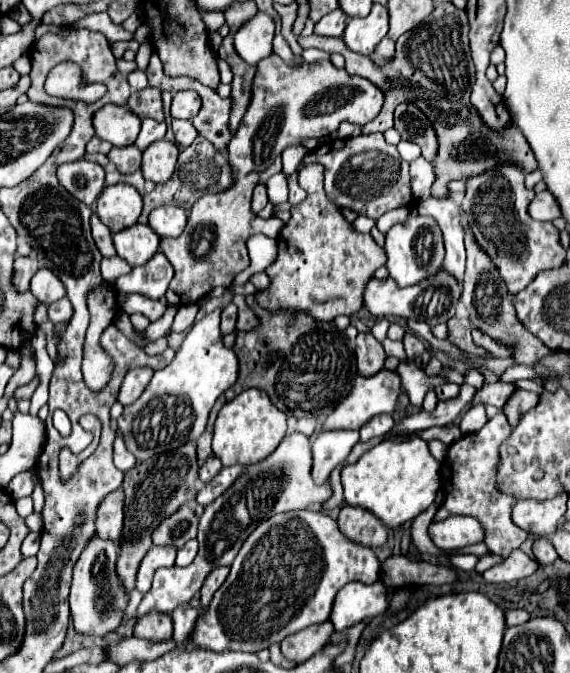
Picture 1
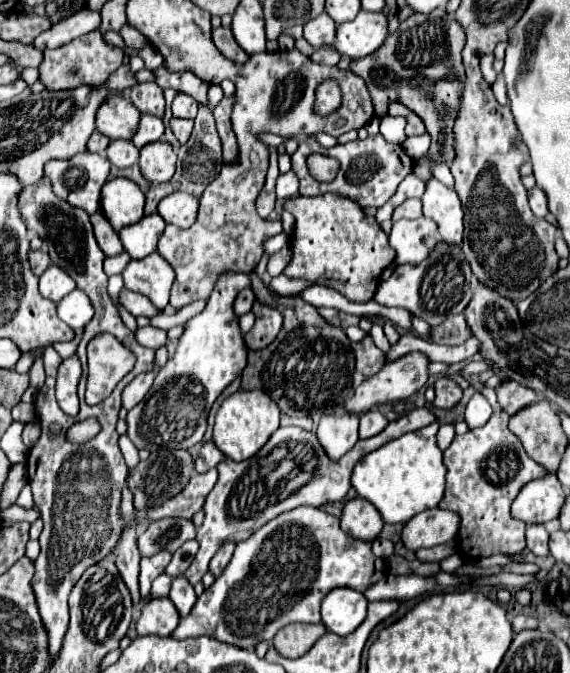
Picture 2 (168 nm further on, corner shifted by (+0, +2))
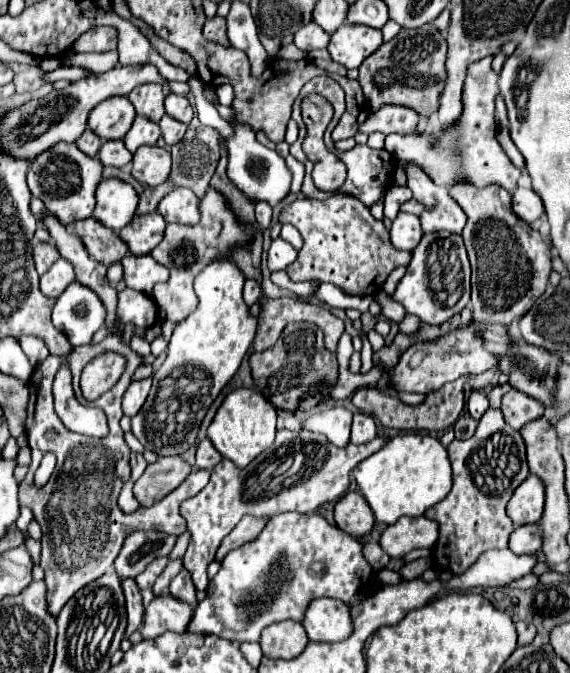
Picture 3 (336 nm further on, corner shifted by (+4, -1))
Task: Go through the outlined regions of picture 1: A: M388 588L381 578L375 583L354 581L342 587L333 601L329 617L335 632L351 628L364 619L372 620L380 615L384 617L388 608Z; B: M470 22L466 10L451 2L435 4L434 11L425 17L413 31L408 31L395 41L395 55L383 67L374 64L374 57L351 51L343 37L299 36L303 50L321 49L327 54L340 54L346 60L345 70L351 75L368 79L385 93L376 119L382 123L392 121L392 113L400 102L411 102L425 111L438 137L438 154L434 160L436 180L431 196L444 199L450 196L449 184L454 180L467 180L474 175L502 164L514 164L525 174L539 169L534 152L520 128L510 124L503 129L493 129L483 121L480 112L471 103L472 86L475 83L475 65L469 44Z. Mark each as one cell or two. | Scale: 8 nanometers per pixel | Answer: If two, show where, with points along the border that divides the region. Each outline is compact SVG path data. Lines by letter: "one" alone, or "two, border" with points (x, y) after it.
A: one
B: one

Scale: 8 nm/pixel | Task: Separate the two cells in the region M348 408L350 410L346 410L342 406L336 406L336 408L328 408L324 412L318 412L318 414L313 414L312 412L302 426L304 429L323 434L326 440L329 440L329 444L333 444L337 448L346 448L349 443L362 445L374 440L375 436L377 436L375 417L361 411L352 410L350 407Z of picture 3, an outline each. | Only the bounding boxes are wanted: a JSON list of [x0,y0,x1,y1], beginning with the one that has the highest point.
[[302,406,354,448],[350,410,377,445]]

